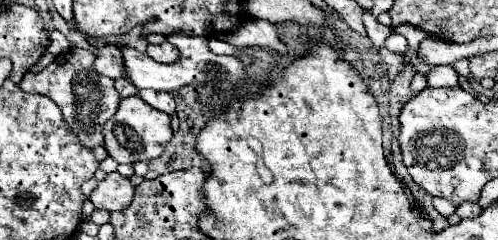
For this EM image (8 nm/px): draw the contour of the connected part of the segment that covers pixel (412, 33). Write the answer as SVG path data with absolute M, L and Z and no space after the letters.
M400 25L394 28L394 33L404 35L408 40L408 47L411 49L419 49L421 41L430 37L425 32L412 25Z

